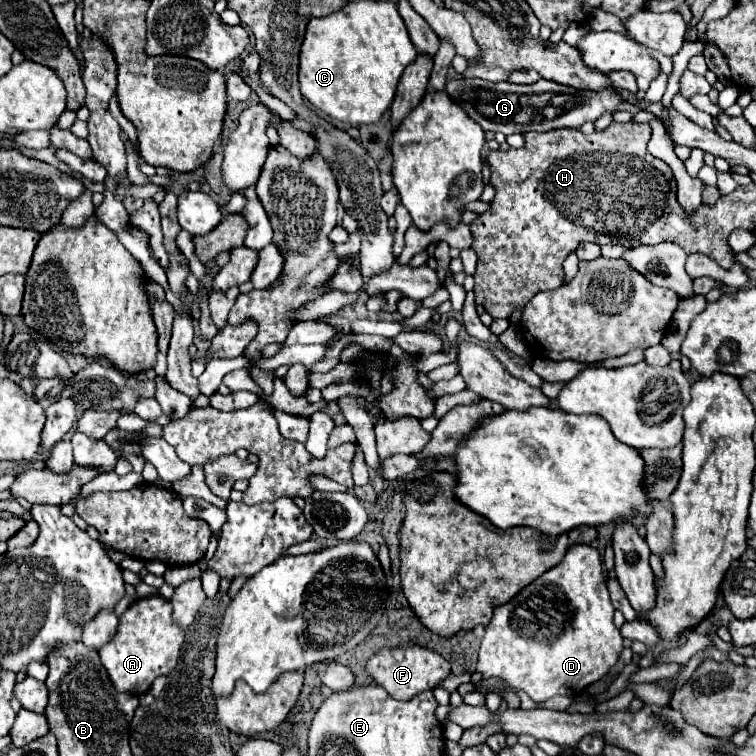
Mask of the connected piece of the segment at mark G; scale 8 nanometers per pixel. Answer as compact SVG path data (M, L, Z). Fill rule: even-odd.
M540 78L536 84L522 86L522 84L510 84L510 82L486 82L486 80L452 80L446 84L446 92L450 98L462 106L468 116L482 126L482 130L492 132L504 132L508 134L524 134L530 130L536 132L548 132L556 128L578 128L588 120L598 120L604 112L614 112L614 108L622 102L616 92L610 88L602 92L590 92L590 90L574 90L550 80Z

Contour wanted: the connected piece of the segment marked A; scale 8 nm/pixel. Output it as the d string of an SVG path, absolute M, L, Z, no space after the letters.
M160 594L136 600L122 616L116 636L100 648L100 660L118 692L132 692L142 696L150 690L158 676L168 676L178 658L184 642L184 628L172 620L172 604Z

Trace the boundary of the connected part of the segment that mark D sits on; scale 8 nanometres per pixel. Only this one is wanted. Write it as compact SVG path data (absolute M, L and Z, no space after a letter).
M572 546L564 560L544 572L538 580L524 586L508 604L496 606L480 646L478 672L484 680L500 678L516 690L524 690L534 702L542 704L554 694L572 696L604 678L618 662L622 652L622 634L612 624L614 606L608 596L602 574L602 560L594 546Z

